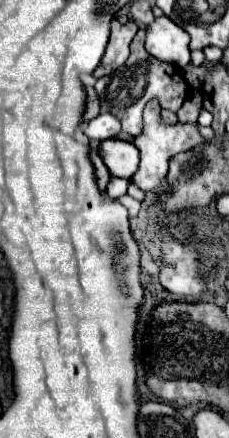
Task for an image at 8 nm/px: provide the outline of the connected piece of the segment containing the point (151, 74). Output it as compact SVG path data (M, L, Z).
M142 26L132 40L132 46L130 46L132 54L126 60L126 64L96 82L96 92L100 96L102 106L120 118L122 130L128 132L130 136L138 136L142 132L142 110L146 102L158 100L162 108L176 112L188 96L188 86L182 72L176 66L150 56L144 48L144 38L146 38L146 28Z

